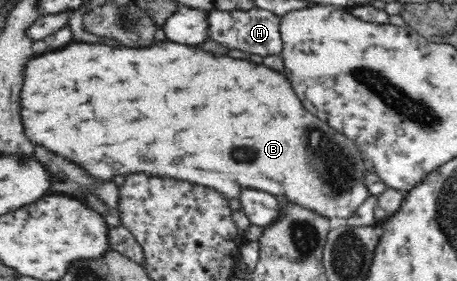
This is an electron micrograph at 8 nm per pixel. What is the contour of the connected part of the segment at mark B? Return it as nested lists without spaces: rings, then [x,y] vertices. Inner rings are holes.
[[[167,40],[139,50],[80,41],[66,46],[61,52],[43,53],[27,62],[21,88],[21,120],[33,144],[81,166],[97,180],[143,172],[208,186],[228,199],[238,198],[243,188],[256,188],[282,195],[329,219],[353,216],[370,196],[363,183],[368,172],[361,151],[309,112],[284,74],[229,56],[215,58],[193,46],[169,44]],[[241,128],[261,130],[249,136]]]

